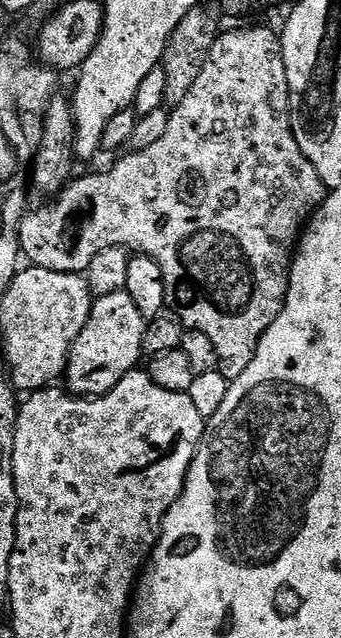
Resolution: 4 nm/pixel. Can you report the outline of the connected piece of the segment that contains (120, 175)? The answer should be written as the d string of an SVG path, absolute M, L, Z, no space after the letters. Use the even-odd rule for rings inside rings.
M261 26L253 30L231 30L228 34L227 31L220 33L213 44L213 48L209 48L209 56L205 60L205 68L201 68L201 76L197 76L197 80L193 83L193 88L189 88L185 100L181 100L181 104L174 107L174 109L170 111L170 115L171 119L165 128L165 133L161 135L161 140L156 140L153 144L149 144L149 148L145 148L144 150L131 150L130 152L124 153L122 155L124 158L121 159L108 174L91 174L88 178L76 177L59 191L57 197L52 201L56 201L52 206L43 206L40 210L32 209L30 212L26 213L23 223L20 225L19 248L22 257L26 259L30 265L40 266L41 268L52 270L53 272L65 272L66 274L83 274L89 268L89 263L93 260L93 256L98 256L100 252L105 252L105 248L113 248L114 246L125 246L128 251L134 252L135 254L144 254L153 260L157 260L157 264L161 264L161 276L165 276L165 296L167 297L166 309L174 314L187 330L205 332L205 336L209 336L209 340L213 340L217 369L219 373L227 377L228 380L233 380L237 376L241 376L241 372L245 372L245 368L249 368L249 364L253 360L255 349L261 340L261 336L269 328L269 324L273 324L273 320L281 312L283 301L287 299L287 285L291 279L291 260L295 252L295 247L301 237L301 231L306 227L315 211L323 205L325 197L325 187L321 180L321 176L317 176L317 168L313 168L313 164L309 164L309 160L301 152L301 148L293 136L293 128L291 127L291 93L289 92L289 80L285 76L285 60L283 59L283 44L280 35L276 33L276 31L274 34L273 31L265 30Z

